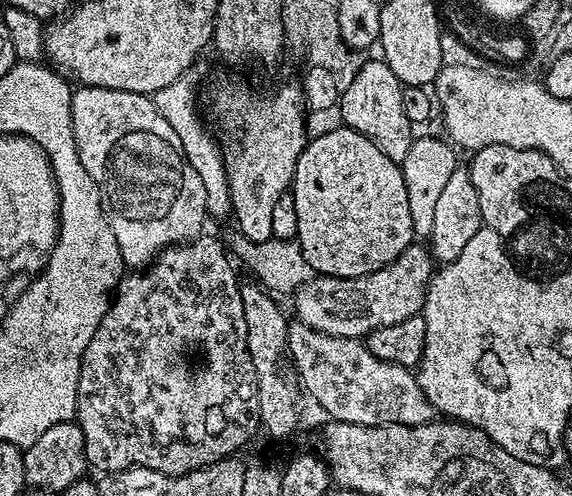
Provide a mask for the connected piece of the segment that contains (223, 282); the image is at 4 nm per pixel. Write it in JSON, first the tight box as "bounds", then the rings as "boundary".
{"bounds":[74,235,261,478],"boundary":[[[201,235],[185,244],[171,245],[143,271],[132,271],[121,277],[112,303],[102,323],[98,323],[98,331],[94,331],[94,339],[90,339],[84,354],[80,357],[74,420],[86,439],[86,459],[89,466],[93,470],[98,469],[101,474],[122,471],[124,468],[133,468],[137,465],[153,468],[154,471],[167,474],[169,478],[180,477],[192,469],[215,465],[218,461],[231,458],[235,454],[232,452],[242,448],[255,435],[256,429],[258,433],[261,428],[260,408],[256,394],[256,372],[252,356],[246,347],[246,315],[242,311],[241,282],[236,281],[236,273],[232,270],[233,262],[230,260],[225,242],[208,236]]]}

